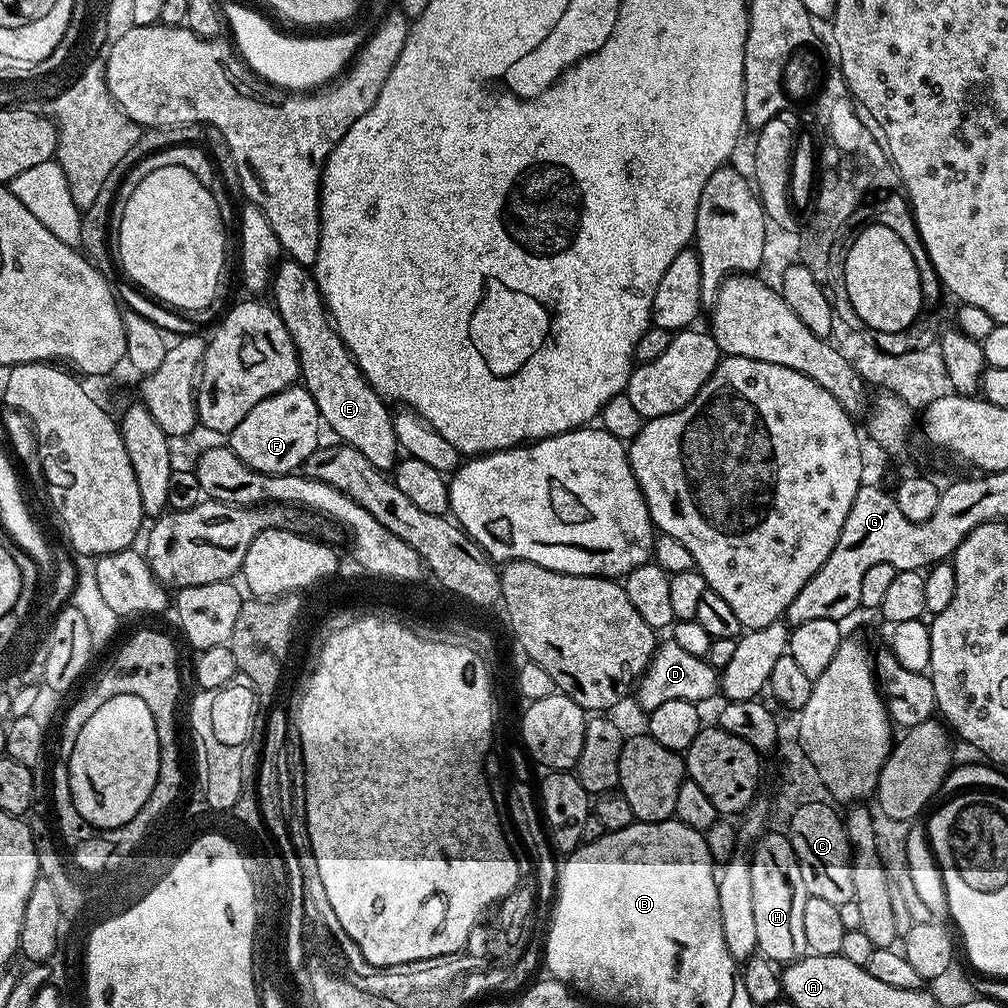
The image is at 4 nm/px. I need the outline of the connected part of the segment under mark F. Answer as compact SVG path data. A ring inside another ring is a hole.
M293 386L258 402L230 434L230 447L246 466L262 474L292 474L303 469L306 458L321 447L321 427L320 411L314 406L314 398L310 398L303 386Z

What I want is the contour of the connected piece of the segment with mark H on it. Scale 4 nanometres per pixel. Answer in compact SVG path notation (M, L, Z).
M765 831L751 848L750 882L754 885L754 923L758 949L769 960L784 966L799 960L808 952L802 923L806 898L809 896L806 882L802 882L802 870L794 854L794 846L783 831Z

